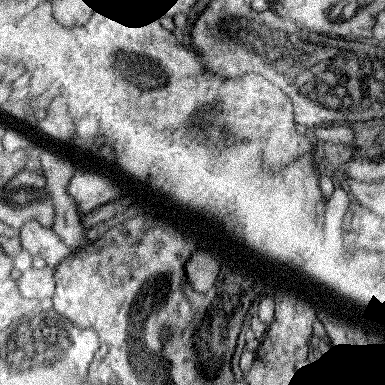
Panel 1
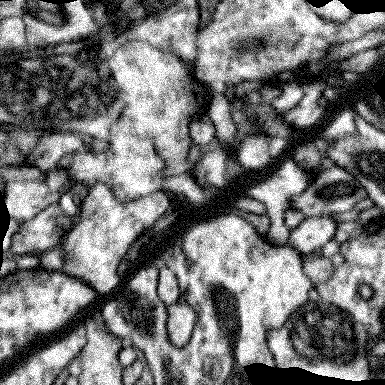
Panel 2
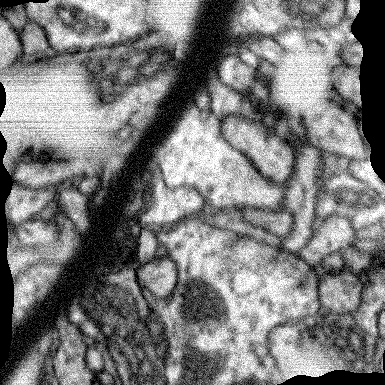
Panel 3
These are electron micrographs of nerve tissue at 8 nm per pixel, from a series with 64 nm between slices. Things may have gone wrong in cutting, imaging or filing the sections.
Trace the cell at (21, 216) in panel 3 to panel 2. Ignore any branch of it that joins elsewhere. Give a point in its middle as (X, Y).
(146, 99)

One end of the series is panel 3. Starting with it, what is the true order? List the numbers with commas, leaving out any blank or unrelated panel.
3, 1, 2

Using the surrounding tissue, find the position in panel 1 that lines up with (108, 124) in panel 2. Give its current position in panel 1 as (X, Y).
(302, 108)

